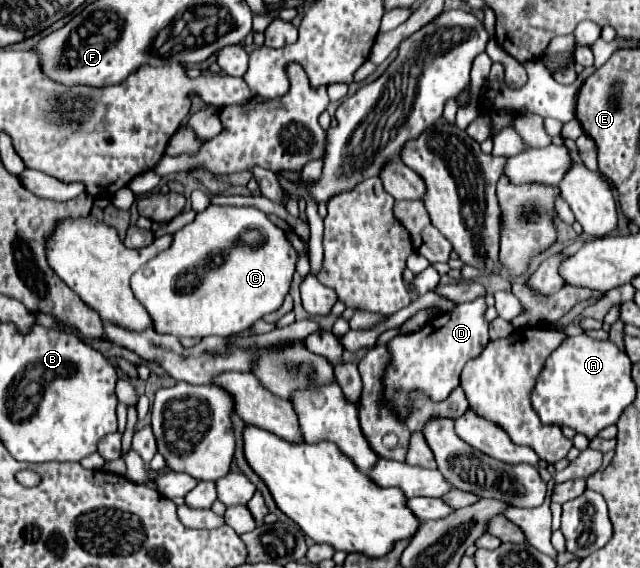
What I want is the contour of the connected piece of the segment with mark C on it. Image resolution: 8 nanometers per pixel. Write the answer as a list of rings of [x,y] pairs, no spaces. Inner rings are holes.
[[[214,206],[174,232],[174,242],[154,260],[146,262],[130,280],[134,296],[154,320],[154,330],[174,336],[230,336],[244,332],[264,314],[278,310],[290,290],[298,252],[284,230],[274,226],[268,216],[254,206]]]

